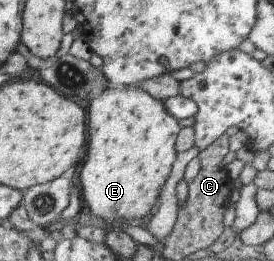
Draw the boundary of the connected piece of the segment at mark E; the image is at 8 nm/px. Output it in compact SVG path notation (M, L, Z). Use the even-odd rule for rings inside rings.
M138 87L109 88L89 105L87 157L83 161L83 179L79 173L76 184L90 212L104 223L113 226L139 219L158 207L163 186L177 159L175 141L181 129L179 120L167 113L161 101Z

